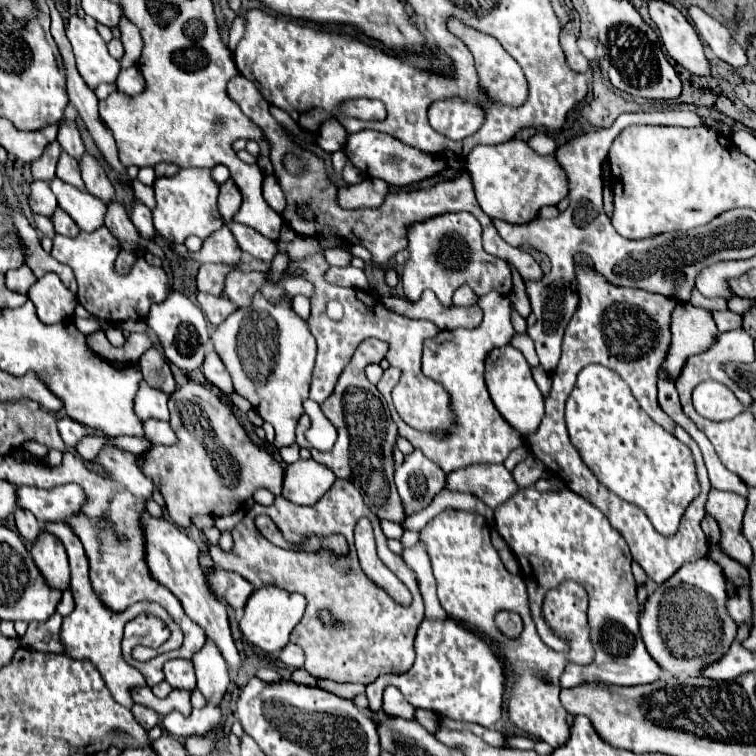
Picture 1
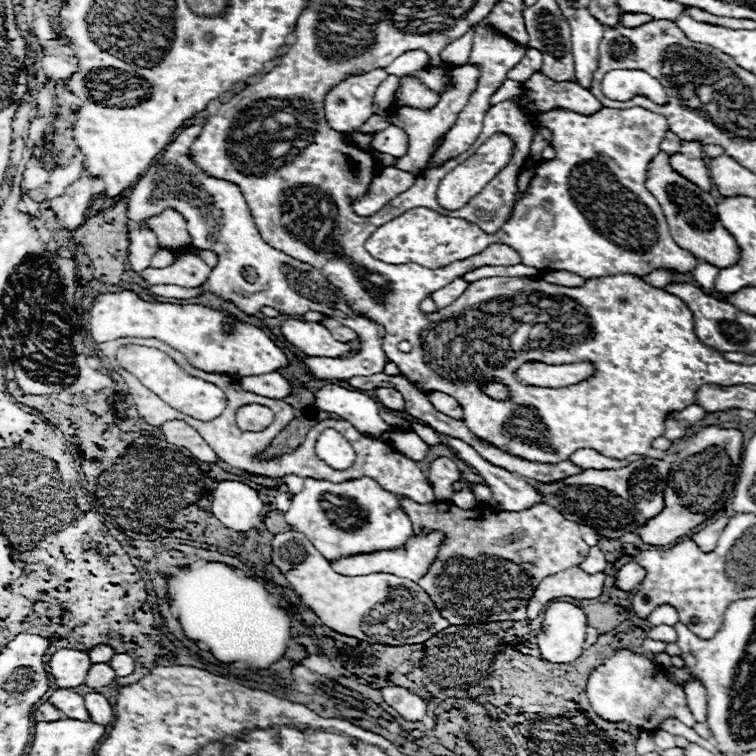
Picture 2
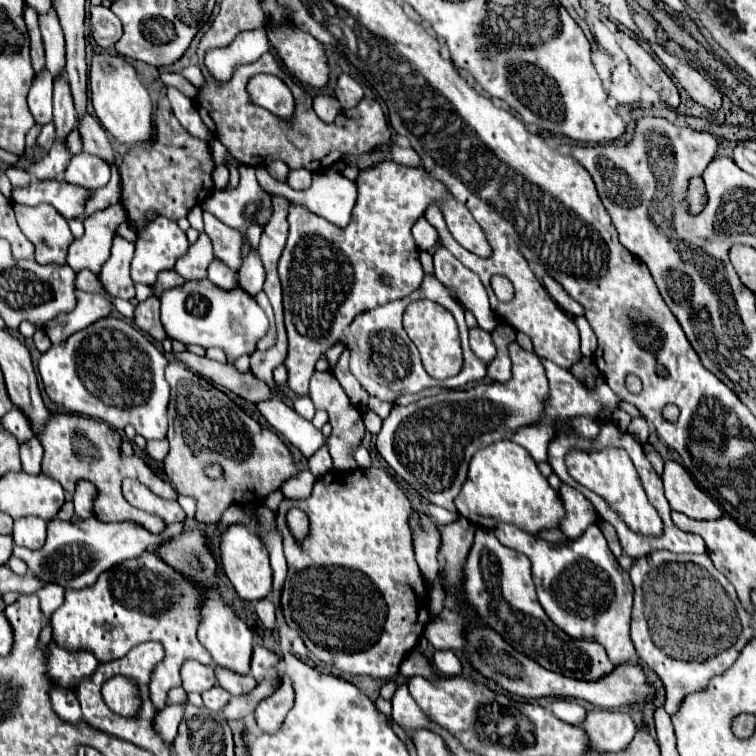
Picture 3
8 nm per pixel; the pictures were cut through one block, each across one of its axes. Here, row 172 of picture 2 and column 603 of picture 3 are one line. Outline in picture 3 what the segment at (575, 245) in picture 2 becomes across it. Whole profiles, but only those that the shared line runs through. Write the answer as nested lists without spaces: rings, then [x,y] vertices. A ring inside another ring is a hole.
[[[498,524],[494,528],[500,544],[518,550],[532,562],[534,580],[542,580],[538,588],[538,602],[548,618],[568,636],[580,640],[600,642],[612,664],[642,664],[630,638],[630,612],[632,612],[632,582],[610,552],[606,538],[596,524],[588,526],[580,538],[566,540],[564,544],[550,544],[520,530],[512,524]]]

